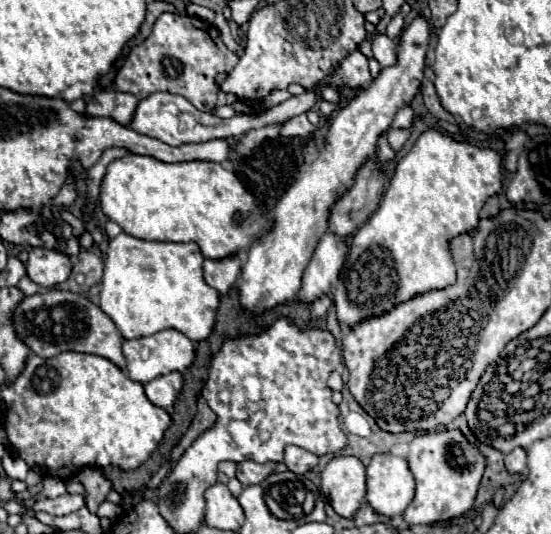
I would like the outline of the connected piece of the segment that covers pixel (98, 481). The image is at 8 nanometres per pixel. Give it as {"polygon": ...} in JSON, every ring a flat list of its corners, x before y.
{"polygon":[[81,469,77,473,77,477,74,477,75,481,79,481,83,487,85,487,85,503,87,503,87,509,91,513,97,511,97,507,101,505,101,501,105,501,107,493,111,491,111,483,103,477,103,473,99,469]]}

